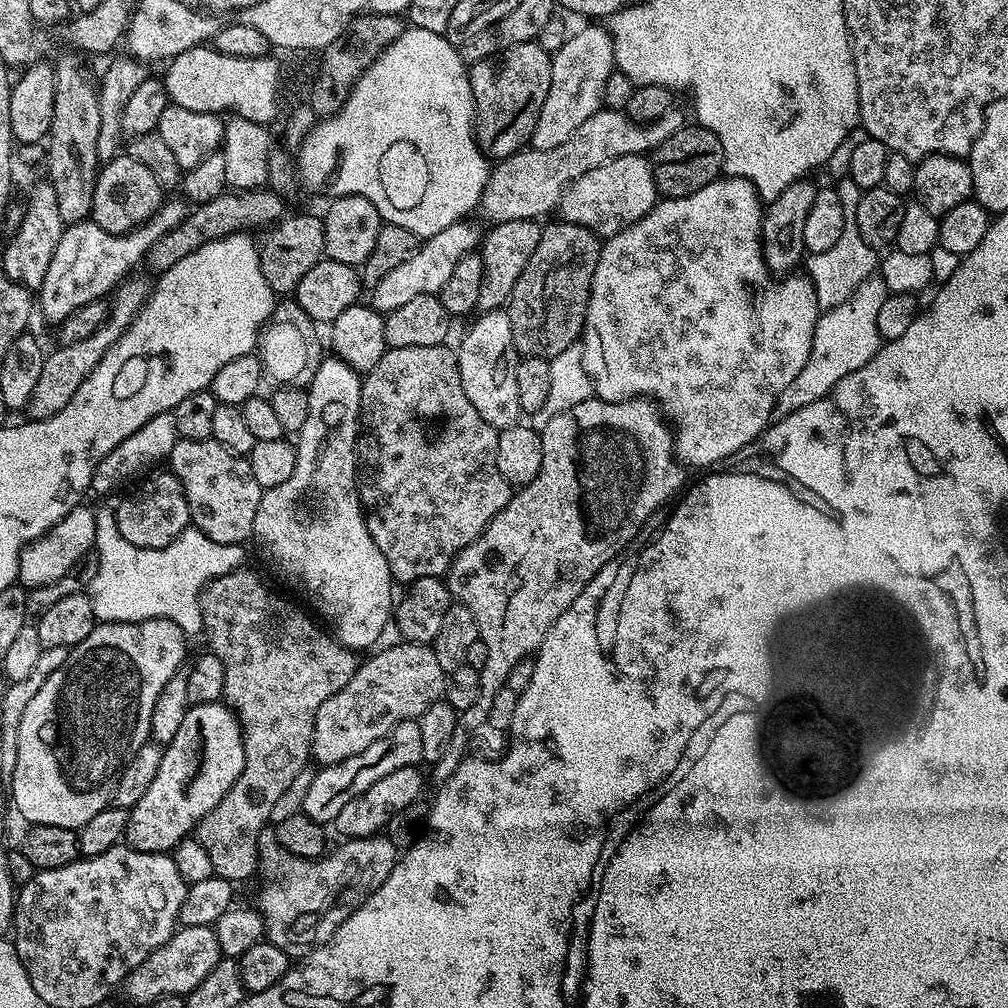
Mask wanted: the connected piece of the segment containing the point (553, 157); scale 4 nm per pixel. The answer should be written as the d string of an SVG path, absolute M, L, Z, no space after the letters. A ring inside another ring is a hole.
M601 110L595 112L593 116L586 118L586 122L582 122L582 126L578 126L578 130L572 137L566 142L562 142L562 146L554 146L554 150L538 150L529 147L527 150L521 150L514 153L513 156L507 156L504 160L499 161L489 171L484 193L478 201L479 211L484 211L485 218L492 224L514 222L515 220L539 221L540 216L546 215L551 208L553 211L559 205L564 191L578 178L582 178L582 174L594 170L594 166L602 166L614 158L642 156L651 153L662 142L666 142L666 138L670 138L670 134L674 134L679 128L685 127L685 124L686 120L679 110L662 114L660 118L649 124L634 122L624 111Z

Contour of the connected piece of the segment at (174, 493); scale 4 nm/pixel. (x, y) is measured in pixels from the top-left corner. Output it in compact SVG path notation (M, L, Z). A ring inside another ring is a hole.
M170 470L153 471L144 479L135 485L137 488L120 505L115 505L116 525L122 538L126 538L126 542L134 546L165 548L170 546L170 542L174 542L174 538L178 538L190 527L192 518L190 506L186 502L182 482L178 482L178 478Z

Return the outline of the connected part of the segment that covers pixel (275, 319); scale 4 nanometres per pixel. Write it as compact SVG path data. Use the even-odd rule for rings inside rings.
M281 299L272 309L270 318L264 323L264 329L260 332L258 355L264 367L265 377L269 381L272 379L273 385L304 388L312 381L322 359L320 336L316 333L316 328L318 329L317 321L312 320L310 314L306 314L306 310L302 310L302 306L296 304L295 299Z

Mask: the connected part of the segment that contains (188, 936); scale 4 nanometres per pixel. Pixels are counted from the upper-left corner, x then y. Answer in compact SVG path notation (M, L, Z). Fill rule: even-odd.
M180 926L177 927L167 942L158 946L154 954L146 958L146 962L141 964L128 975L127 980L122 985L122 992L125 992L136 1004L151 1006L158 998L166 994L178 994L187 996L214 970L214 966L222 958L215 927L206 926Z

